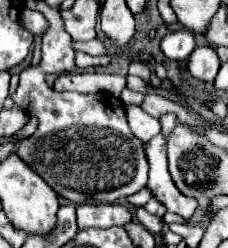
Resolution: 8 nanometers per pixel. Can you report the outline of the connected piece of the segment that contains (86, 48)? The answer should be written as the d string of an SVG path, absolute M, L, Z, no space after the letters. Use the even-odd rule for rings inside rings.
M96 38L90 40L90 42L72 42L72 48L80 50L80 52L86 52L86 54L104 54L104 52L108 52L106 46Z

